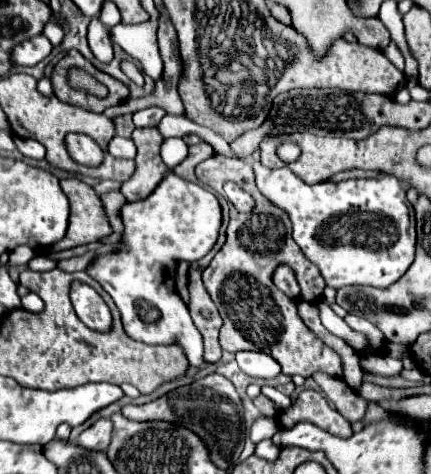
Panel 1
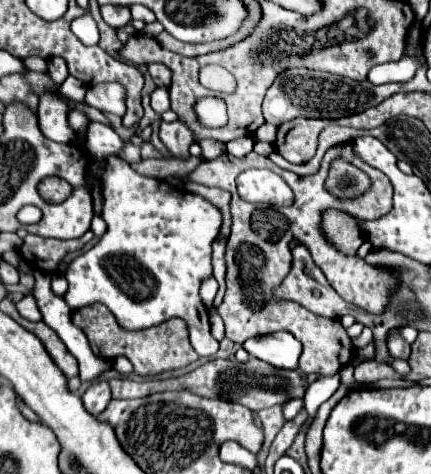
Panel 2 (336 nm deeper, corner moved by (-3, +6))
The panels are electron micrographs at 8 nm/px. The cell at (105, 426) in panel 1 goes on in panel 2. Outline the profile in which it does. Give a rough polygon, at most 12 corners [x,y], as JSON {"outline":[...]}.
{"outline":[[106,380],[92,382],[82,394],[84,408],[98,416],[110,402]]}

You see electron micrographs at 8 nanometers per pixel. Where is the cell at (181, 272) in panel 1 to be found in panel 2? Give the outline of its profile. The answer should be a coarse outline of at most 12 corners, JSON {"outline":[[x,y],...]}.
{"outline":[[214,278],[202,282],[200,296],[206,306],[212,306],[218,282]]}

